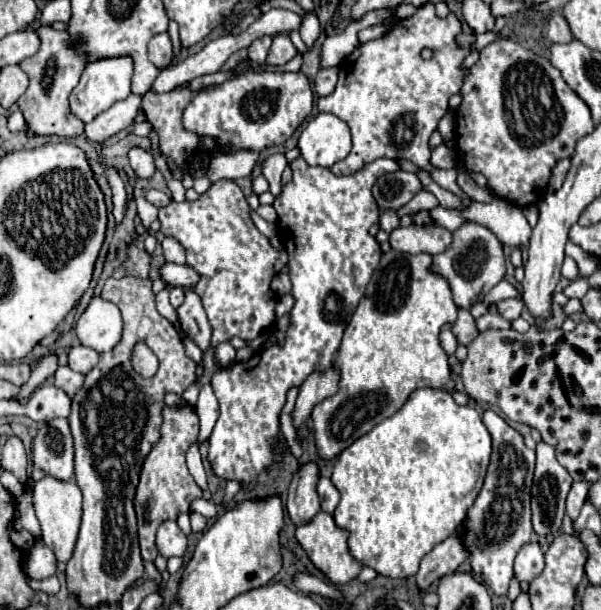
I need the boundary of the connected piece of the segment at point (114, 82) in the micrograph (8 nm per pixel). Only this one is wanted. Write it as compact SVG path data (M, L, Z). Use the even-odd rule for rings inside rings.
M117 57L117 59L101 59L87 63L83 69L79 85L69 95L69 109L71 113L81 119L83 123L93 121L99 113L107 111L113 103L127 99L131 93L131 77L133 77L133 61L131 57Z

